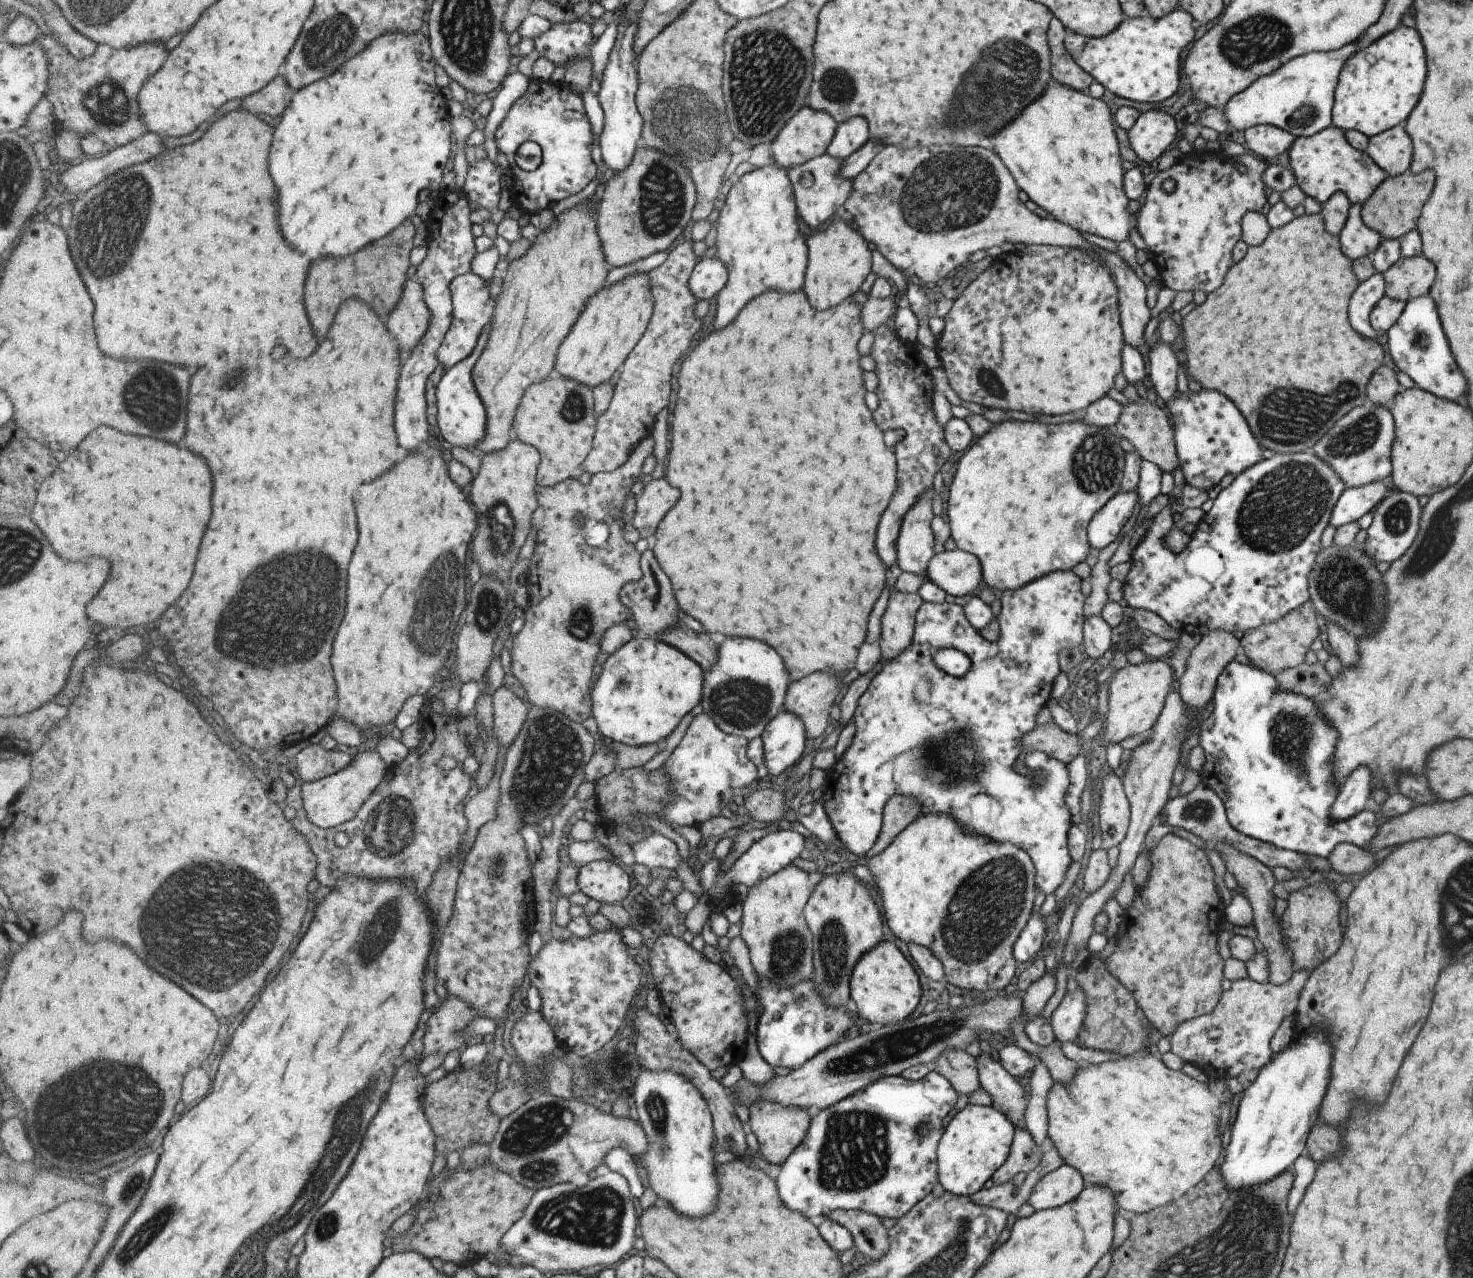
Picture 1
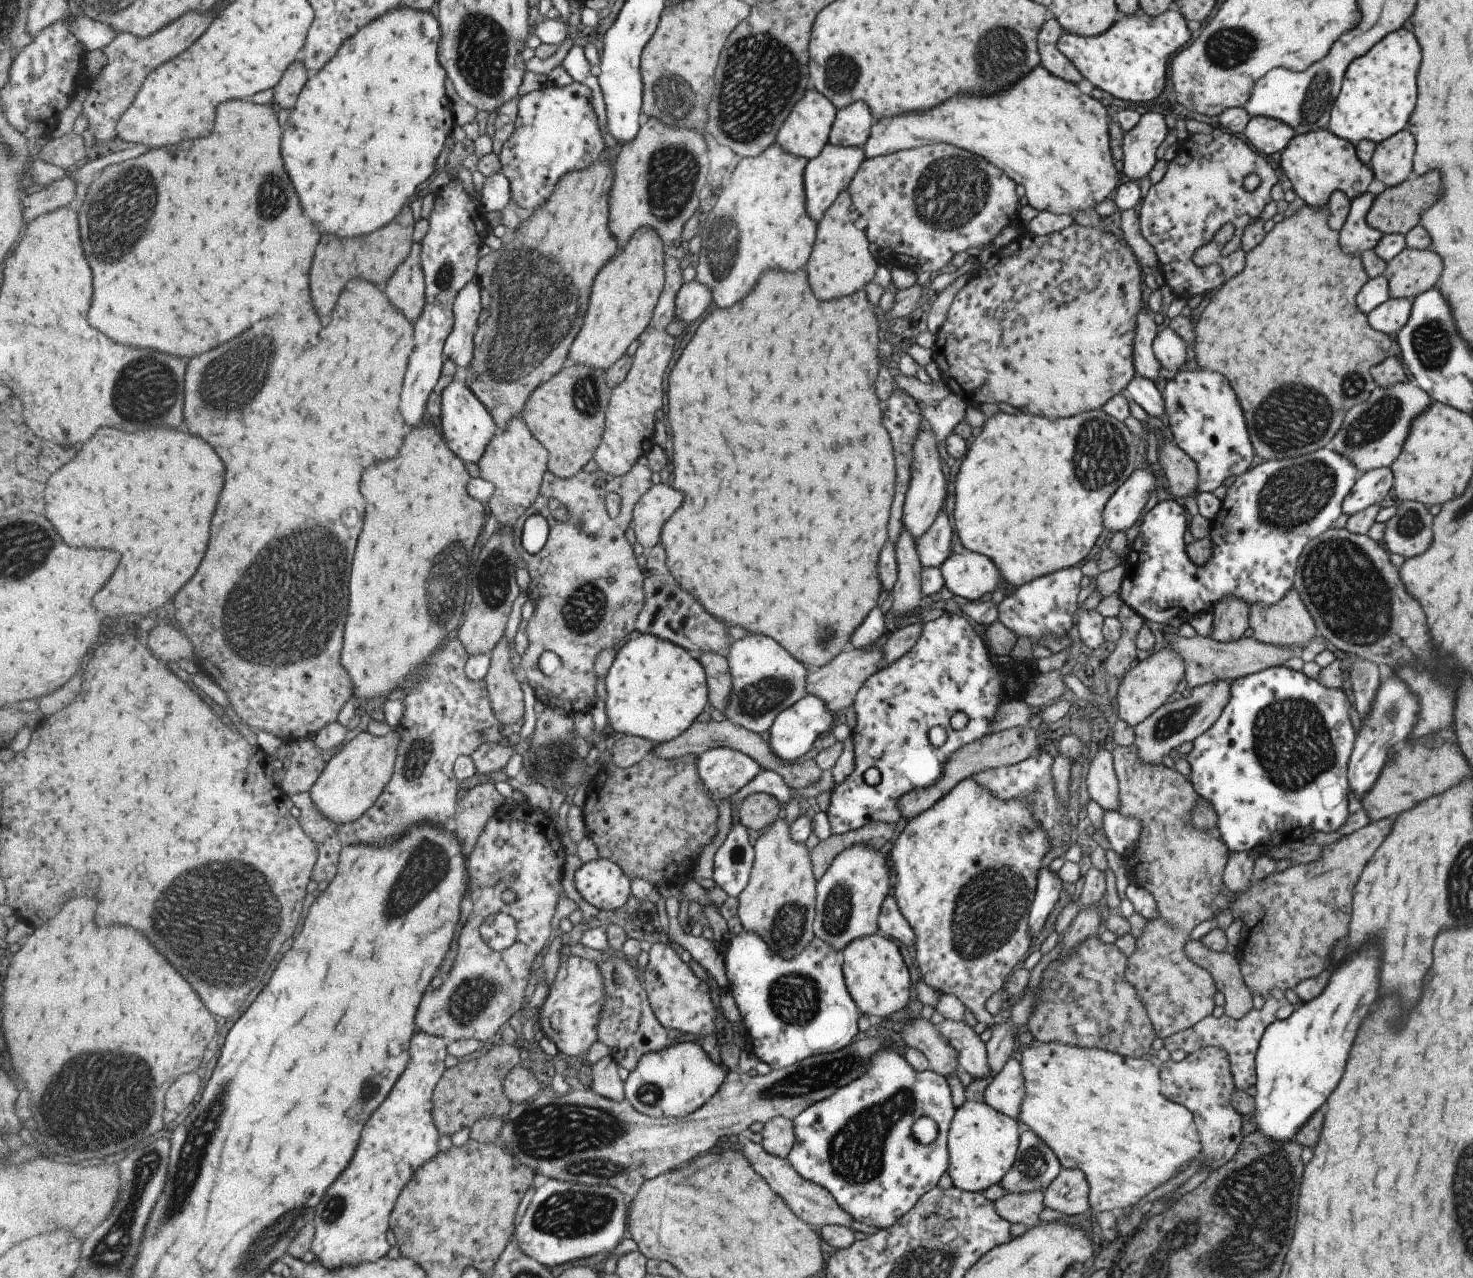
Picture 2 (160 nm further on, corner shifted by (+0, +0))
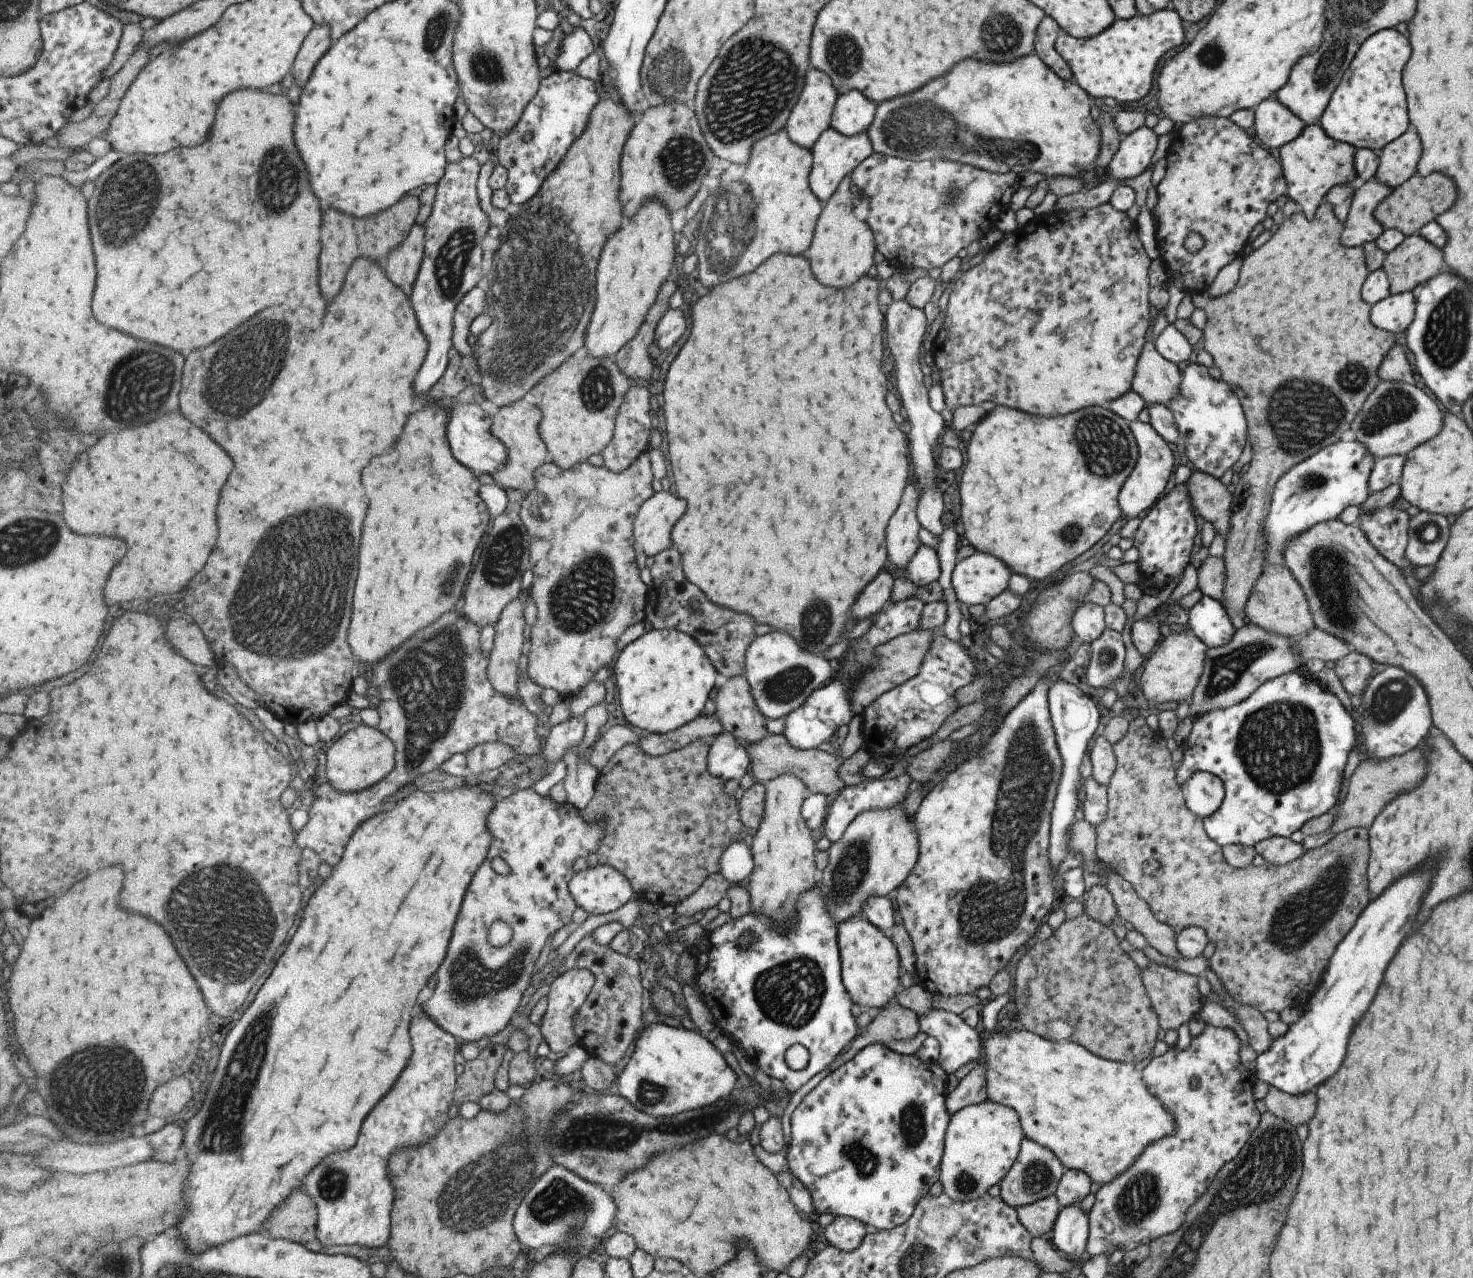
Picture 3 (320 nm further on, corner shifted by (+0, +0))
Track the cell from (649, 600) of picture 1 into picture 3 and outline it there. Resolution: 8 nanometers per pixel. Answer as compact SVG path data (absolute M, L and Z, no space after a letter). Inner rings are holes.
M671 548L653 556L653 564L649 568L653 589L648 598L646 613L655 629L672 629L692 634L718 668L719 674L727 679L743 676L744 654L746 646L755 638L753 626L755 620L747 614L739 614L731 608L715 604L699 586L691 582L683 570L681 552Z

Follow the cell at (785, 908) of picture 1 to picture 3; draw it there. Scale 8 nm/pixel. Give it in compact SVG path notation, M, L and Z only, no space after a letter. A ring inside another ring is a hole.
M783 773L770 778L764 785L764 809L762 819L752 838L752 871L748 876L746 889L750 896L750 911L765 915L786 931L796 921L800 894L808 891L818 878L813 863L815 842L810 828L802 819L800 808L808 790L800 777Z

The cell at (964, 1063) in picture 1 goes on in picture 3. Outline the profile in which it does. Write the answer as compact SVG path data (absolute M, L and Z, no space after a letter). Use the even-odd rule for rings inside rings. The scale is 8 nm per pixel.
M893 1001L871 1013L871 1022L862 1027L860 1034L855 1035L847 1048L839 1052L833 1062L823 1068L823 1071L835 1070L849 1061L866 1044L884 1043L893 1039L905 1040L915 1036L919 1031L916 1014Z

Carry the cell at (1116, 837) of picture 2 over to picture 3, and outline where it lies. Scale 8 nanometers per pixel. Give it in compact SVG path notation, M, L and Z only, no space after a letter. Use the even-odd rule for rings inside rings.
M1088 777L1081 782L1079 792L1079 807L1083 812L1085 822L1092 827L1099 826L1106 815L1106 799L1104 796L1105 785L1100 785L1093 777Z

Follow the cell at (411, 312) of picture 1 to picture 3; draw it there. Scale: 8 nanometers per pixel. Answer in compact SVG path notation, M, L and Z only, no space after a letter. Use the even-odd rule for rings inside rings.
M415 224L408 238L389 254L389 260L387 260L389 278L395 280L395 284L399 284L401 288L405 288L407 294L413 292L425 249L426 226Z

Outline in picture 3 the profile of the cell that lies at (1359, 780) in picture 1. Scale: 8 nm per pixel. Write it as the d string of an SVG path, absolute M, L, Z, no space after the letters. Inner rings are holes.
M1385 668L1374 674L1361 693L1360 714L1363 718L1359 747L1375 758L1405 754L1417 746L1431 726L1429 704L1421 684L1403 668Z

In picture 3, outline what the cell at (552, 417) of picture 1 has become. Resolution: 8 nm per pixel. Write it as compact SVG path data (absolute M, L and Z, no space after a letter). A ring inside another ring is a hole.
M584 349L567 359L556 371L541 379L532 388L531 399L544 412L540 433L548 445L550 459L568 469L575 467L577 463L584 463L593 454L603 452L612 443L616 434L617 417L620 415L626 394L631 387L643 382L641 378L627 376L616 363L615 357L593 356Z

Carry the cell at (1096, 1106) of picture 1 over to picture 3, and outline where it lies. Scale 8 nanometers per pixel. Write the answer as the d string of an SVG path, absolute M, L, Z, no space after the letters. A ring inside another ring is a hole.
M998 1025L993 1032L982 1032L980 1047L980 1061L984 1065L984 1093L986 1098L993 1103L999 1103L1006 1107L1012 1108L1021 1122L1022 1131L1025 1138L1032 1140L1050 1150L1057 1160L1066 1169L1081 1169L1089 1178L1090 1181L1099 1182L1102 1184L1108 1183L1115 1175L1126 1170L1126 1168L1148 1147L1149 1142L1161 1138L1163 1134L1170 1135L1174 1131L1174 1122L1172 1114L1168 1113L1162 1106L1158 1097L1154 1097L1152 1093L1145 1088L1142 1080L1141 1071L1138 1066L1133 1066L1131 1063L1118 1063L1110 1061L1089 1052L1086 1048L1081 1048L1080 1044L1073 1044L1073 1041L1060 1040L1048 1041L1043 1037L1037 1036L1036 1033L1016 1027L1011 1031L1007 1031L1003 1025Z

